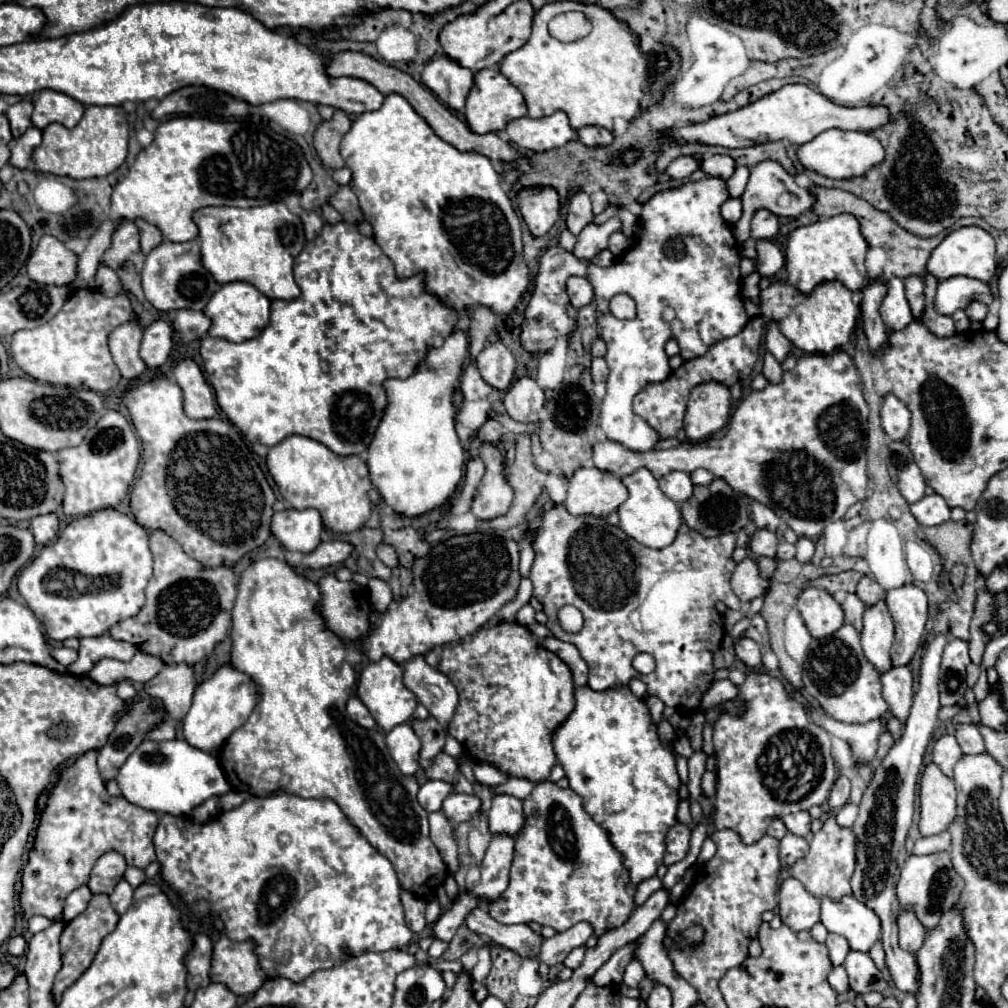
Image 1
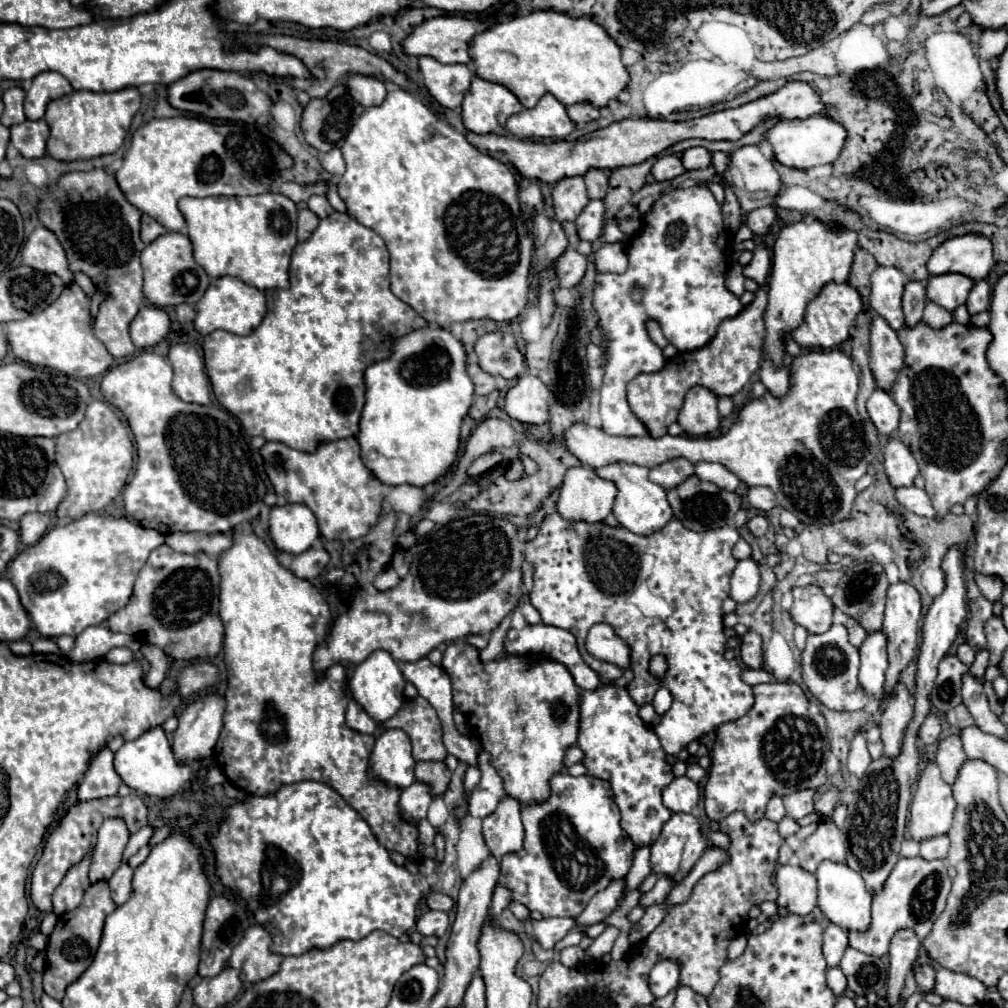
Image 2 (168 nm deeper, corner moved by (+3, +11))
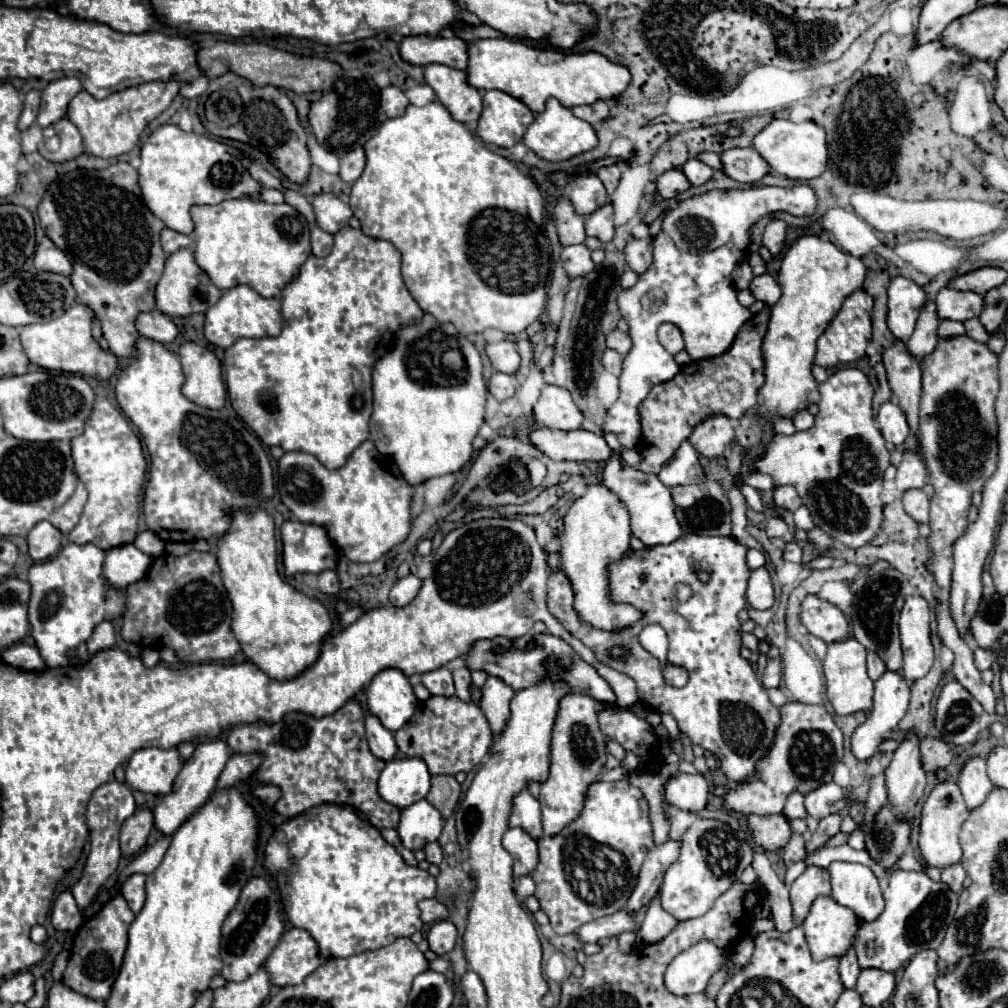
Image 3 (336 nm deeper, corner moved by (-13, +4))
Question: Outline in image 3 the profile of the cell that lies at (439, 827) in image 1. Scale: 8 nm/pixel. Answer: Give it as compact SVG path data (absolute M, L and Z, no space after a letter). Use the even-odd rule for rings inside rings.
M438 841L428 843L428 845L424 847L424 853L426 853L426 861L428 861L428 863L434 863L434 865L440 865L440 863L442 863L442 849L440 849Z

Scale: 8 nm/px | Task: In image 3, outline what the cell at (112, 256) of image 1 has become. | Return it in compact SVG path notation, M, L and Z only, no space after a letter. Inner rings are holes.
M114 163L106 169L76 169L56 177L38 205L42 229L46 229L46 235L54 245L72 261L74 271L70 281L76 289L78 301L92 309L94 319L102 325L104 339L116 357L132 357L132 353L136 353L134 341L140 333L136 331L134 321L138 313L156 307L154 289L166 261L166 253L160 247L160 231L164 229L164 223L148 211L138 193L138 171L128 163Z

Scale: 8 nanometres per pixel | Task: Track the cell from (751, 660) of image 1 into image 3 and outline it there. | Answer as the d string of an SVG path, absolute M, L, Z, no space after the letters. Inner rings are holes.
M770 647L768 651L768 665L762 677L762 685L766 689L778 687L780 685L780 677L782 677L782 665L780 665L780 651L776 647Z

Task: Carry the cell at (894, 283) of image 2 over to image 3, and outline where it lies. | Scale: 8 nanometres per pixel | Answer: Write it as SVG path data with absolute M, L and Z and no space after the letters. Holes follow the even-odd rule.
M894 277L888 287L888 329L900 341L908 341L926 303L926 293L906 277Z

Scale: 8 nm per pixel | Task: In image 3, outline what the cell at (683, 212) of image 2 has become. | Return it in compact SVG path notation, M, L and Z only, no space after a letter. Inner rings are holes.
M794 185L794 187L750 187L750 189L714 189L704 195L686 199L678 203L674 209L670 209L664 219L662 219L662 229L654 237L654 261L648 273L642 273L638 277L638 283L632 289L624 289L618 297L618 307L622 317L628 321L630 327L630 337L632 337L632 349L624 357L624 367L620 375L620 397L618 401L608 409L606 413L606 433L614 433L622 447L634 449L640 443L640 415L638 415L638 405L646 399L650 389L658 383L670 381L678 373L678 365L674 357L664 351L664 347L658 343L656 331L662 323L672 323L680 329L684 337L684 349L688 355L698 361L698 359L708 359L724 353L738 329L752 317L746 307L742 307L736 299L736 289L730 275L734 267L746 259L748 247L751 241L751 228L760 219L770 213L786 211L794 217L810 217L816 211L816 195L808 185Z

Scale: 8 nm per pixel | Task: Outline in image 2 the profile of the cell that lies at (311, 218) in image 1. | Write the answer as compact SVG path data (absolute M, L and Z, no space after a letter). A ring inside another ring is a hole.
M300 210L300 214L298 214L298 240L302 242L304 238L308 238L312 232L314 232L314 228L318 226L318 222L320 222L320 218L312 212L312 210Z

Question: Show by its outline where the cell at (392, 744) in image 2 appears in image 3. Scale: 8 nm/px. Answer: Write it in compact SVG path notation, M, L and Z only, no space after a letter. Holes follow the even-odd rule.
M394 759L388 761L378 779L380 797L398 807L406 809L412 803L426 797L430 789L430 773L422 759Z

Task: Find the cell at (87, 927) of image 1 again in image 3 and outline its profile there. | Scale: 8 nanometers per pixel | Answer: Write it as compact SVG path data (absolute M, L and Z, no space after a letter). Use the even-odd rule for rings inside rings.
M116 895L100 909L100 913L84 921L84 925L78 929L78 935L74 939L70 961L64 971L64 983L74 991L84 993L86 997L108 999L112 985L122 967L122 959L128 945L128 925L134 921L134 917L136 915L128 909L124 897Z

